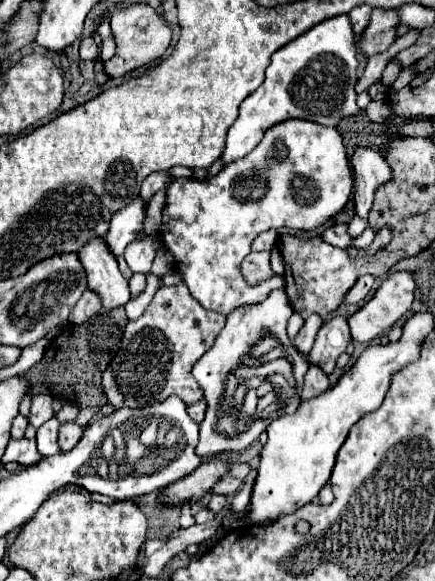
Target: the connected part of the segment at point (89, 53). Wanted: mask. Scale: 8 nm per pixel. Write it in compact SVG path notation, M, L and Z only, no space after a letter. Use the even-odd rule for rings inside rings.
M85 37L85 39L81 41L79 55L81 55L83 61L97 61L97 59L99 59L99 47L95 45L93 37Z

